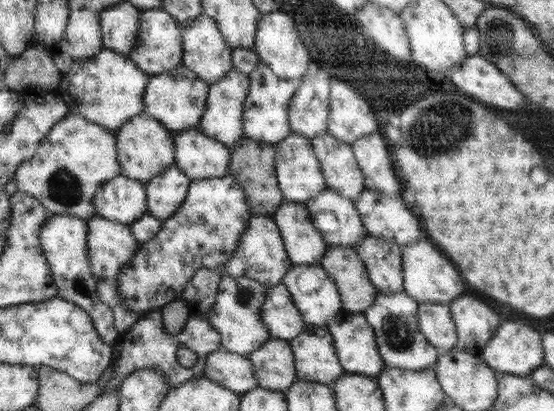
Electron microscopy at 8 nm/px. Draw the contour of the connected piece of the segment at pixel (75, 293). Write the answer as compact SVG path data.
M67 214L52 215L41 227L39 239L43 255L51 267L57 296L75 306L82 307L91 316L93 325L103 343L113 346L119 333L114 326L112 309L105 303L101 303L96 291L96 281L88 258L86 221Z

